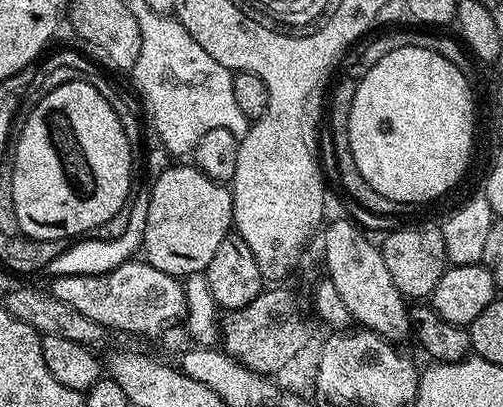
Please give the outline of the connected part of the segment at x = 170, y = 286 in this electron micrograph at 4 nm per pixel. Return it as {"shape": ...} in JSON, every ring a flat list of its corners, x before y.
{"shape":[[138,258,108,273,95,276,56,276,49,281,50,295,68,302,72,310,80,310,84,318,92,318,102,329,115,328,134,336,162,336,183,323,186,314,186,290,181,279,156,270]]}

